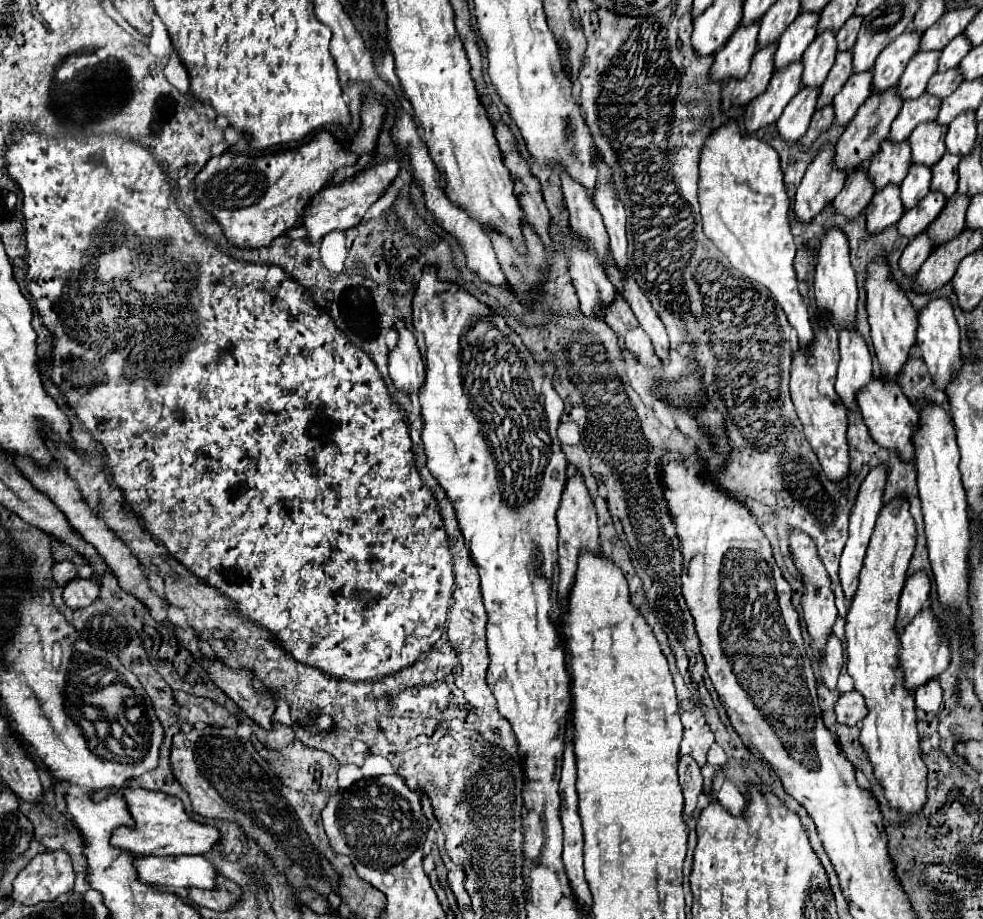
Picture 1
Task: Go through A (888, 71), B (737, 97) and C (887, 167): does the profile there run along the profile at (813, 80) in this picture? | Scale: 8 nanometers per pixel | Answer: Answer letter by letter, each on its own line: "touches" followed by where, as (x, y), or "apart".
A: apart
B: apart
C: apart

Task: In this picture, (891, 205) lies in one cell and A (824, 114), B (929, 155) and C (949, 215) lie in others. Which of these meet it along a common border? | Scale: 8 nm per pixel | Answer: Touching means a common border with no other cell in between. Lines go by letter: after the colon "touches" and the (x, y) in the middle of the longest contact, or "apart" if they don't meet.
A: apart
B: apart
C: apart

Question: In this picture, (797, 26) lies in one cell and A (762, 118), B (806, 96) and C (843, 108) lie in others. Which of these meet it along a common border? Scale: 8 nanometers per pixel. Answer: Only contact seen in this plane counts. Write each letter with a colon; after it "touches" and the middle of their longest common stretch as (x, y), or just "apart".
A: touches (788, 64)
B: apart
C: apart

